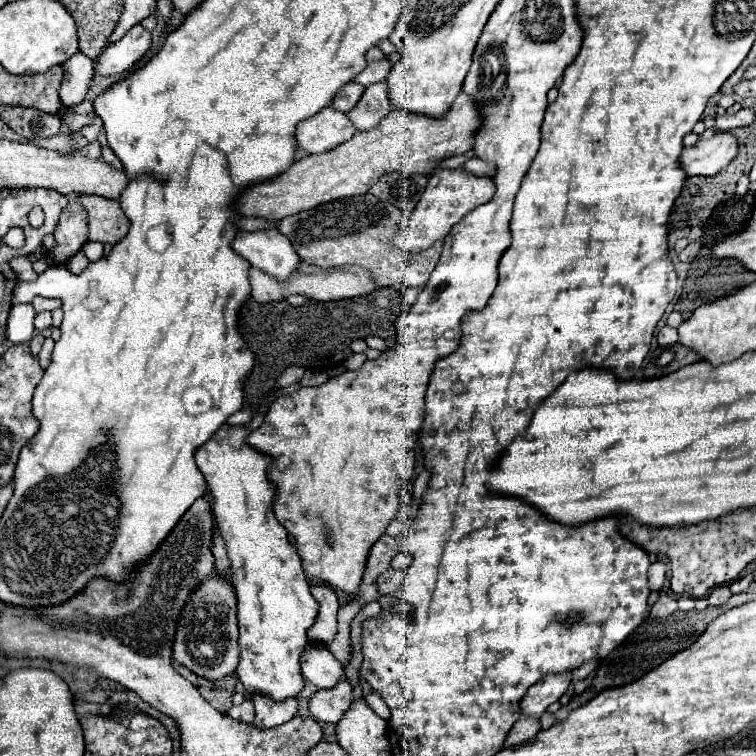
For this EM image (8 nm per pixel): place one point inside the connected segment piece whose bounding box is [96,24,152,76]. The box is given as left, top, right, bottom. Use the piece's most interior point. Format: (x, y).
(118, 57)

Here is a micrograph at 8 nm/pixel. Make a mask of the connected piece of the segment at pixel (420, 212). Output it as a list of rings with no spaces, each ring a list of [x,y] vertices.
[[[462,168],[456,170],[436,170],[426,184],[426,190],[416,204],[416,208],[410,212],[408,226],[394,236],[394,244],[400,250],[406,252],[424,252],[428,250],[436,240],[442,240],[448,236],[454,224],[458,224],[470,210],[474,210],[480,204],[486,204],[494,196],[494,182],[488,176],[474,176],[468,174]]]

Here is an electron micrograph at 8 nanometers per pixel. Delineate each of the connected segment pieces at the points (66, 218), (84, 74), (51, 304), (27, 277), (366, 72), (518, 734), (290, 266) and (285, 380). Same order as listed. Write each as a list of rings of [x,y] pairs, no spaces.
[[[72,196],[54,230],[56,246],[44,254],[50,264],[68,262],[88,242],[88,214],[78,196]]]
[[[78,52],[70,60],[66,60],[62,68],[64,68],[64,80],[60,88],[60,100],[64,110],[72,110],[86,98],[86,92],[94,76],[94,60]]]
[[[36,296],[31,302],[35,312],[44,312],[44,310],[56,310],[62,306],[62,302],[58,299],[49,299]]]
[[[24,256],[15,257],[14,260],[10,262],[10,266],[17,274],[18,279],[26,282],[33,282],[38,278],[38,274],[35,273],[32,262]]]
[[[386,58],[378,60],[378,62],[368,62],[368,66],[354,80],[358,84],[362,84],[362,86],[370,86],[370,84],[374,84],[378,80],[386,80],[390,68],[392,68],[392,64]]]
[[[520,718],[512,732],[506,738],[506,746],[514,746],[520,744],[524,740],[532,740],[536,734],[540,732],[540,718]]]
[[[264,228],[246,232],[242,230],[240,236],[234,238],[232,248],[242,254],[254,268],[268,272],[278,280],[286,280],[296,270],[296,256],[290,240],[278,232],[278,228]]]
[[[291,366],[287,368],[276,380],[276,389],[288,387],[299,382],[305,373],[305,368],[299,366]]]

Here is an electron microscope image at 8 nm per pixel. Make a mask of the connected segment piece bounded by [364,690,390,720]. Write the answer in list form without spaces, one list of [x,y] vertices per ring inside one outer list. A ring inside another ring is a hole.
[[[370,692],[370,694],[366,694],[366,704],[380,716],[380,718],[384,718],[384,720],[388,720],[388,716],[390,716],[390,710],[388,710],[388,706],[386,706],[386,702],[378,696],[378,692]]]

